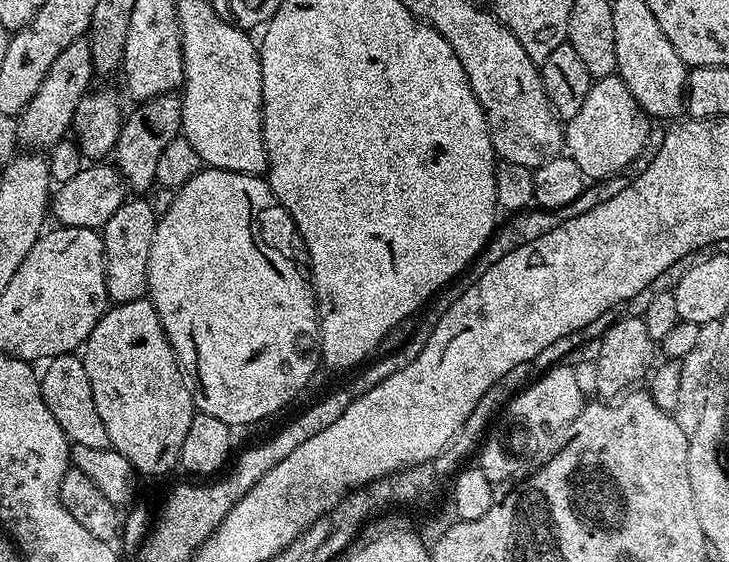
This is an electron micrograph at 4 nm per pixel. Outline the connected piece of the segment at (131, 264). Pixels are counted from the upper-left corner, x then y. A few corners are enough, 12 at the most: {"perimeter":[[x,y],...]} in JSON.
{"perimeter":[[125,199],[104,224],[113,305],[147,297],[151,199]]}

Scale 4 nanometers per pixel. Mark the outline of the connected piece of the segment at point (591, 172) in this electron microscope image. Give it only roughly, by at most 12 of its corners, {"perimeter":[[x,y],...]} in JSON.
{"perimeter":[[613,74],[593,80],[564,148],[589,181],[647,149],[650,117]]}

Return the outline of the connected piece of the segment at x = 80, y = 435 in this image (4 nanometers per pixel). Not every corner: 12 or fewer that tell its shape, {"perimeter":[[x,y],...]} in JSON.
{"perimeter":[[79,355],[54,356],[40,393],[72,444],[109,447]]}

